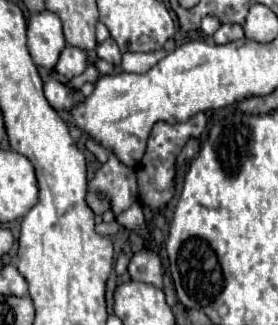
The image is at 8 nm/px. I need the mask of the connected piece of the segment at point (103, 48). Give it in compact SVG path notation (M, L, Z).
M107 39L107 41L99 43L99 47L97 47L97 55L99 55L101 59L109 61L109 63L115 65L115 67L121 65L121 51L119 51L119 47L117 47L117 43L115 43L113 39Z

